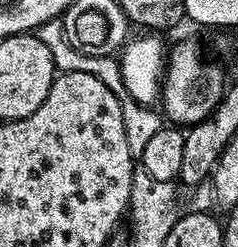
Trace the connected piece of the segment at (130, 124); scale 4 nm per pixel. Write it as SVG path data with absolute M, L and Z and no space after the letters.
M60 18L45 23L37 30L36 34L48 46L49 52L53 56L55 69L58 72L92 74L100 82L104 82L104 86L108 87L108 90L112 90L116 94L121 102L121 113L124 117L124 128L128 139L129 152L134 159L140 160L143 156L145 145L156 134L156 131L164 126L164 122L155 109L135 101L127 92L119 59L113 55L88 55L78 51L78 49L74 49L64 37L64 22Z

